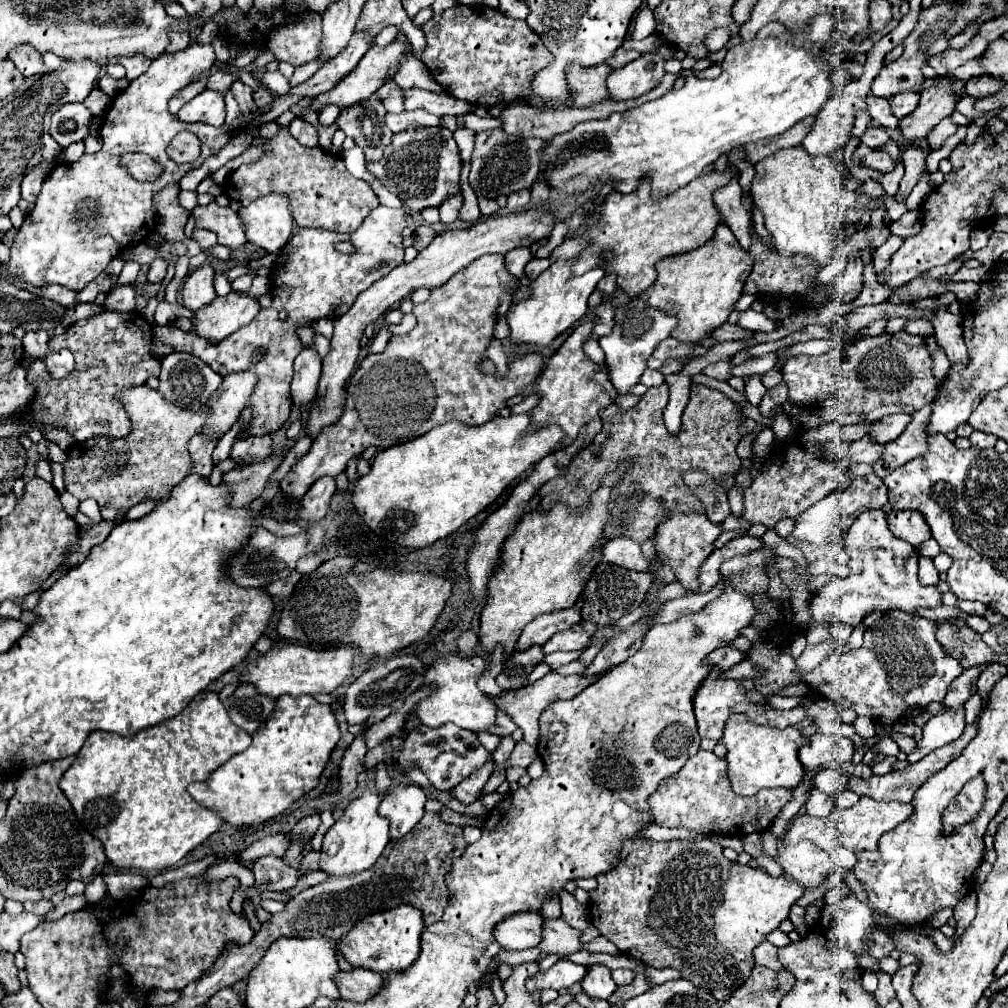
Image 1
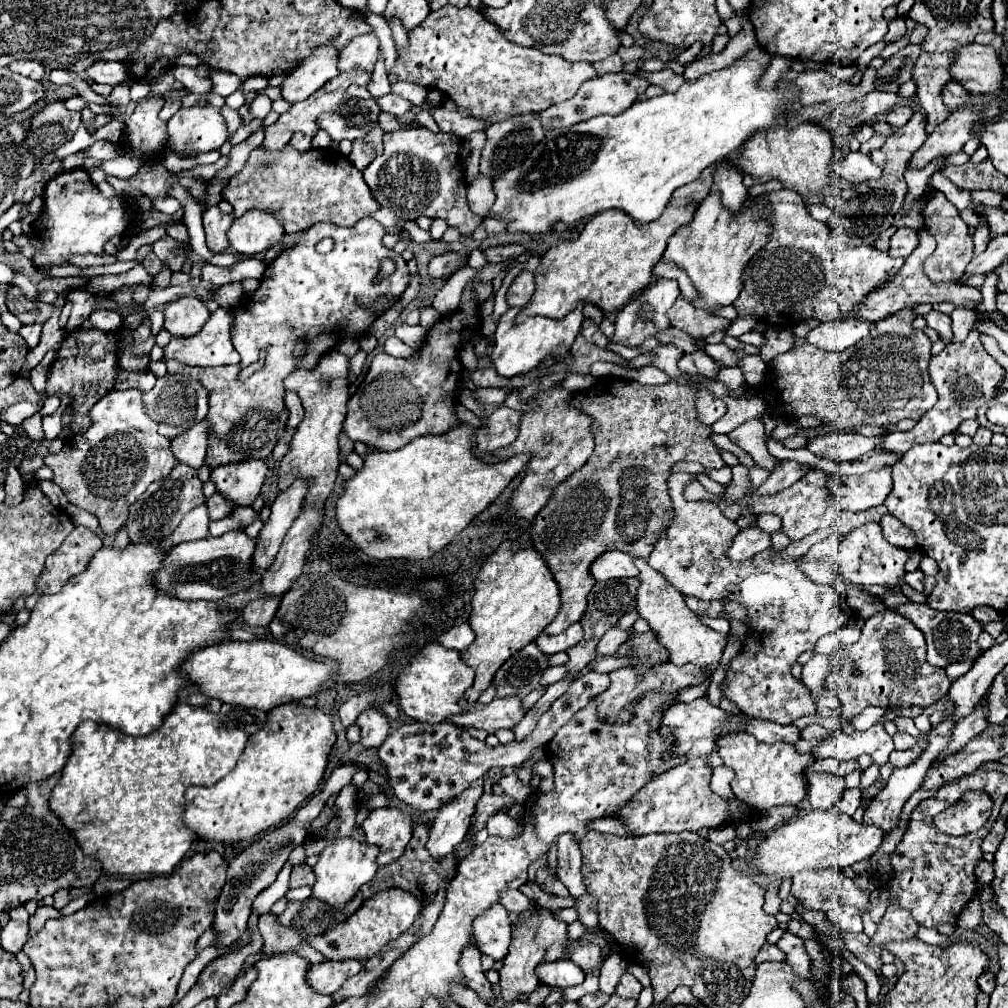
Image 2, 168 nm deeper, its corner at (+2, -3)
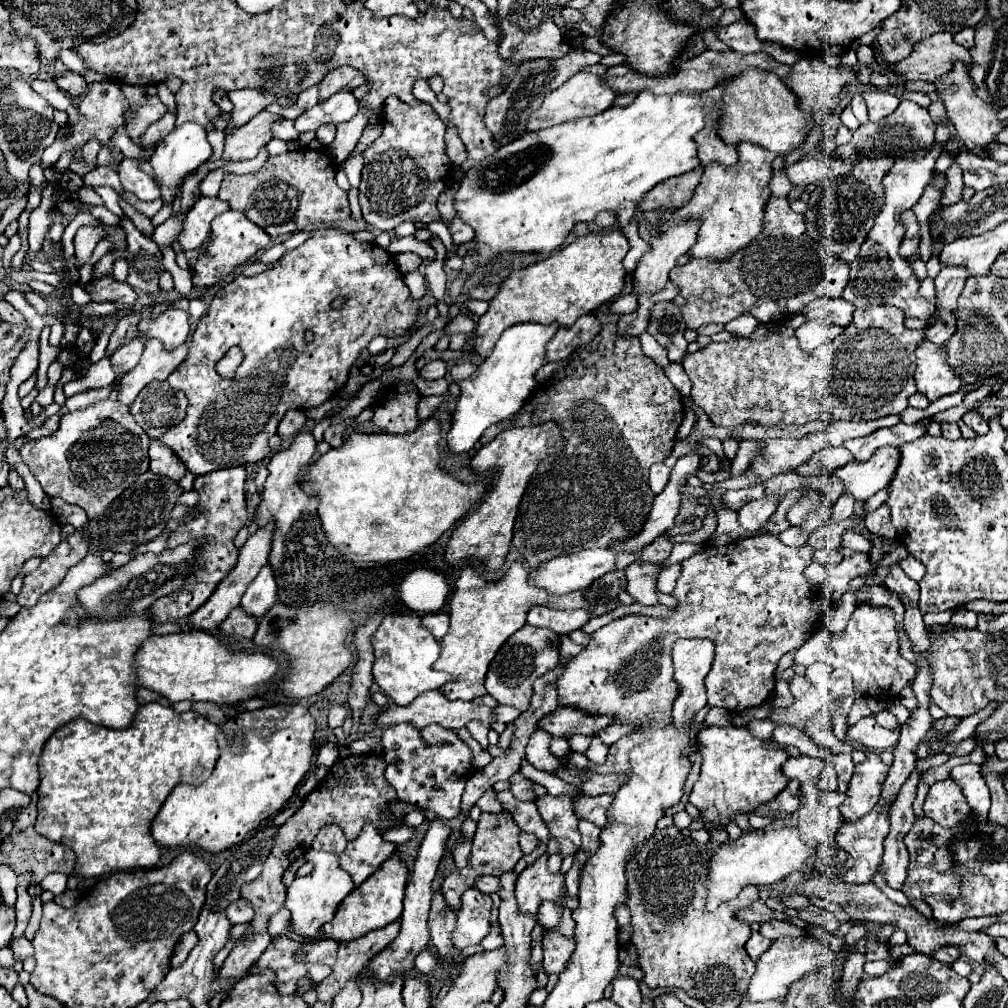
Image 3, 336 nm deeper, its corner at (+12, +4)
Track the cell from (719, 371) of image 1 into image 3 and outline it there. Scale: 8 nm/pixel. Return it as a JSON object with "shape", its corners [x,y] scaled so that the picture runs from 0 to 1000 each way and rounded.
{"shape":[[[653,300],[645,310],[643,329],[653,337],[655,343],[663,347],[665,359],[677,359],[683,351],[683,339],[679,337],[679,317],[675,308],[667,300]]]}

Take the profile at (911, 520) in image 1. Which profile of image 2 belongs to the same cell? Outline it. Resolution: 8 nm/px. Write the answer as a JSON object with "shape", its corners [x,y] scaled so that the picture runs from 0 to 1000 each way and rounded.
{"shape":[[[877,511],[875,517],[873,517],[873,523],[875,523],[877,535],[879,535],[883,541],[889,541],[889,543],[893,543],[893,545],[907,545],[907,543],[909,543],[907,531],[905,531],[903,527],[899,527],[897,521],[895,521],[889,513]]]}

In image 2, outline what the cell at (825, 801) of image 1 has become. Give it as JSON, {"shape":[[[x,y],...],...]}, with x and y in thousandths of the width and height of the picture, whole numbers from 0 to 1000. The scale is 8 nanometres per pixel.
{"shape":[[[798,765],[796,769],[802,777],[802,797],[806,803],[823,803],[839,783],[837,771],[827,767]]]}

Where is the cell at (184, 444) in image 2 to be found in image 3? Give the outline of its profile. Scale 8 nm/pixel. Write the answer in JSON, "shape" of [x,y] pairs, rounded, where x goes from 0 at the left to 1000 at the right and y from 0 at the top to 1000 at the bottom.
{"shape":[[[153,435],[149,438],[149,466],[155,470],[165,470],[173,476],[179,476],[185,468],[185,462],[183,458],[179,458],[179,454],[169,442],[163,442],[159,435]]]}

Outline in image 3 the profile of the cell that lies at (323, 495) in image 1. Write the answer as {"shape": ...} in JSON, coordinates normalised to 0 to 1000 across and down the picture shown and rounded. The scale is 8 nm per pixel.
{"shape":[[[260,562],[260,565],[254,569],[254,573],[246,579],[238,601],[244,609],[250,609],[258,613],[274,599],[274,573],[270,569],[270,562]]]}

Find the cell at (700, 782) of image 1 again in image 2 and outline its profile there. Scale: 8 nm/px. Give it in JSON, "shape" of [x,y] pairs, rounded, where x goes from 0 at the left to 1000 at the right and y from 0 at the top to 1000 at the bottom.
{"shape":[[[685,751],[679,759],[653,769],[641,781],[637,781],[609,811],[615,813],[627,828],[643,826],[673,826],[673,824],[692,824],[696,820],[714,820],[726,816],[728,811],[722,805],[722,797],[704,785],[704,761],[700,753]]]}

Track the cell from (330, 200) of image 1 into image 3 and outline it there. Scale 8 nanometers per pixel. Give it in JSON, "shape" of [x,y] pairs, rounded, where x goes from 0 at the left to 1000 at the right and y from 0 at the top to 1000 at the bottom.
{"shape":[[[298,147],[292,151],[284,151],[274,157],[266,157],[264,163],[250,171],[250,173],[222,173],[220,185],[218,185],[218,198],[226,200],[230,208],[248,208],[250,202],[256,206],[256,224],[260,224],[272,238],[278,238],[280,232],[294,230],[294,228],[308,228],[310,224],[317,222],[333,222],[347,218],[347,202],[345,192],[333,183],[333,161],[329,155],[325,155],[319,149],[310,147]]]}

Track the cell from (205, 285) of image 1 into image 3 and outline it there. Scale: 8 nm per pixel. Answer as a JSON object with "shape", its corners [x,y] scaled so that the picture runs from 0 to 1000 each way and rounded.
{"shape":[[[169,302],[159,313],[145,312],[137,321],[137,329],[145,335],[157,335],[163,339],[167,347],[173,347],[188,331],[187,312],[179,308],[175,302]]]}

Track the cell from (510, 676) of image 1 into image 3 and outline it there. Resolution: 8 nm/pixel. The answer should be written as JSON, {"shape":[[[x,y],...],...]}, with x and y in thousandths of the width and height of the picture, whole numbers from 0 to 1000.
{"shape":[[[522,619],[516,623],[516,627],[508,629],[500,641],[494,645],[490,655],[486,657],[484,669],[482,669],[482,687],[494,694],[494,698],[504,698],[514,704],[524,704],[526,692],[528,692],[528,677],[536,671],[548,665],[554,659],[554,631],[544,623],[530,623]]]}

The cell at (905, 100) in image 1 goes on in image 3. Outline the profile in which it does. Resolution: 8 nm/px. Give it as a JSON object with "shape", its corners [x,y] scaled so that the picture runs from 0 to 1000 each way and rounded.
{"shape":[[[861,89],[861,91],[857,91],[857,99],[859,99],[861,115],[865,121],[879,117],[893,103],[893,99],[879,89]]]}

